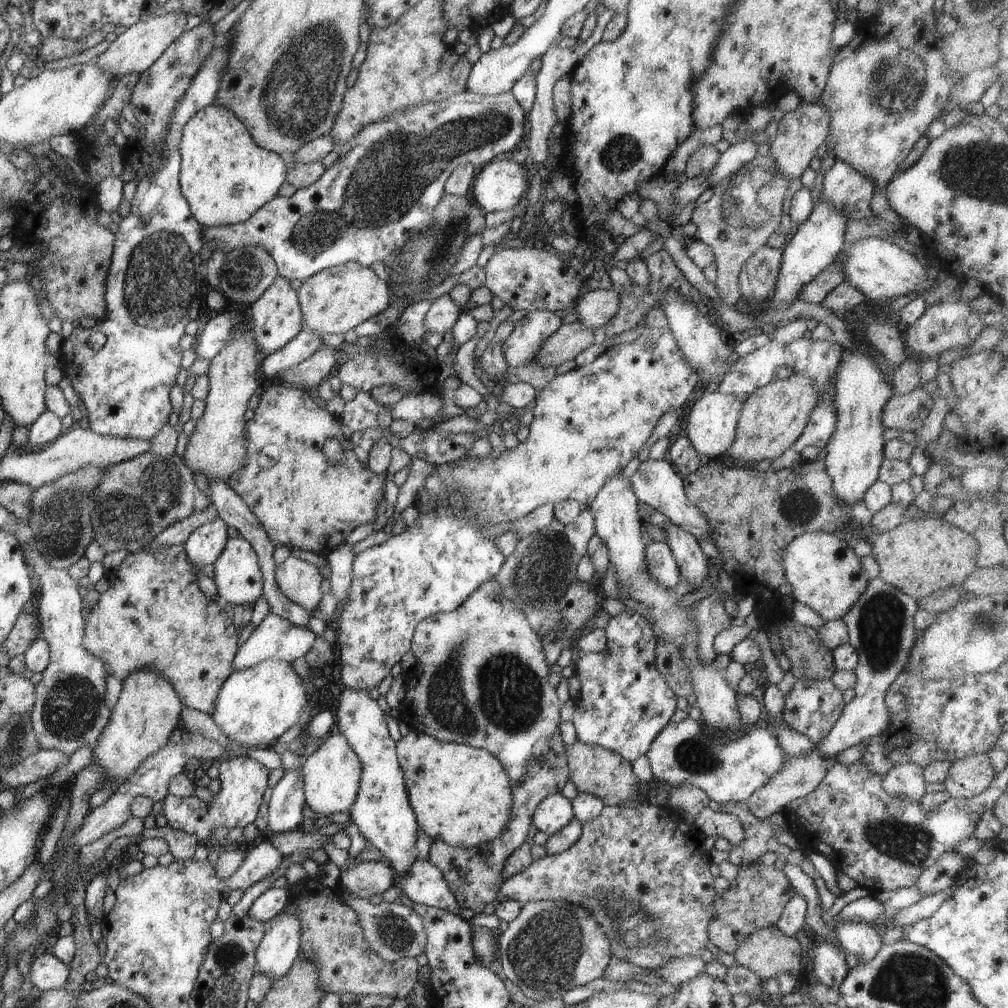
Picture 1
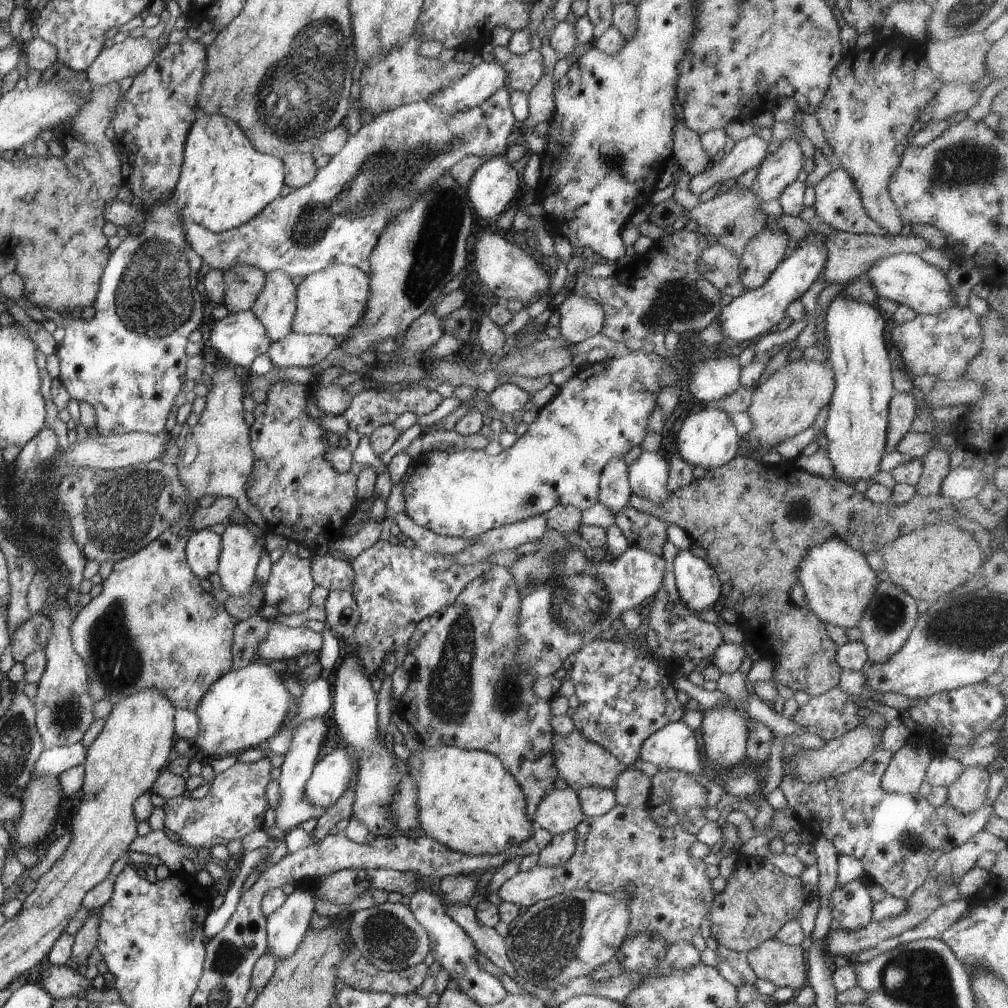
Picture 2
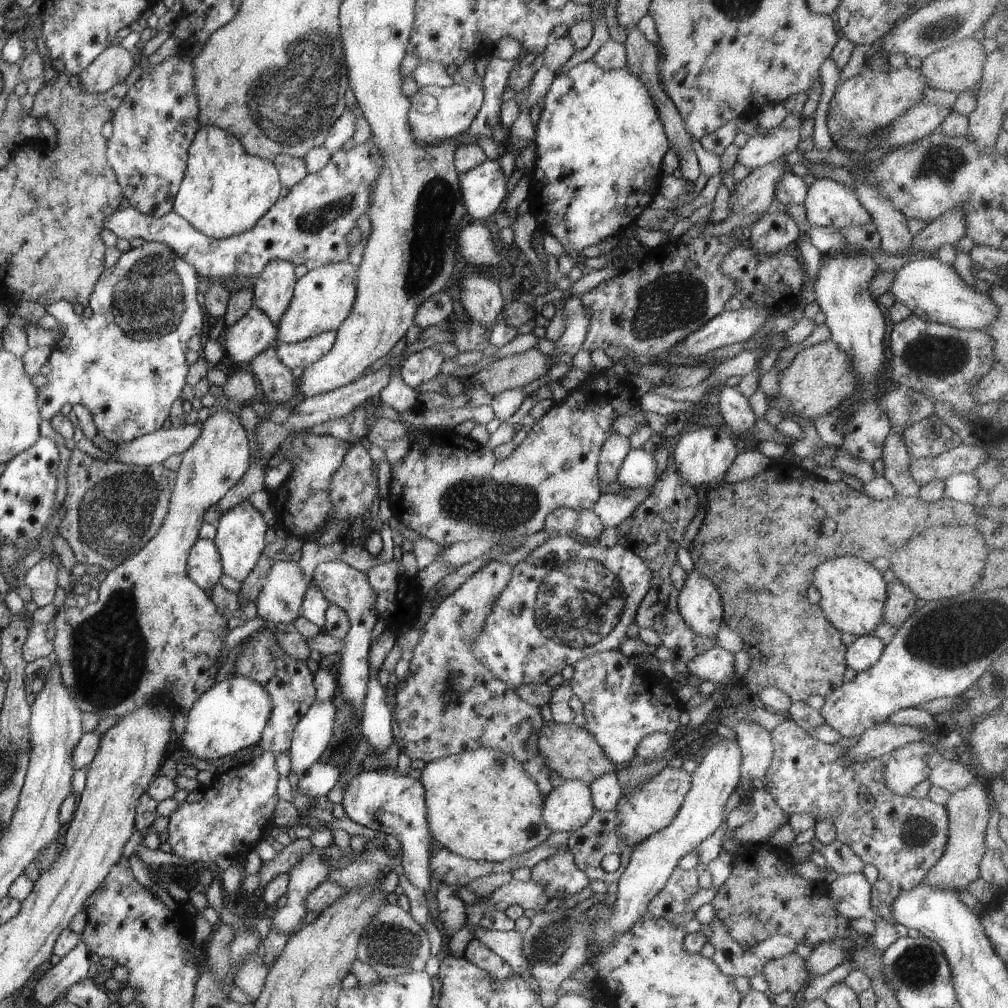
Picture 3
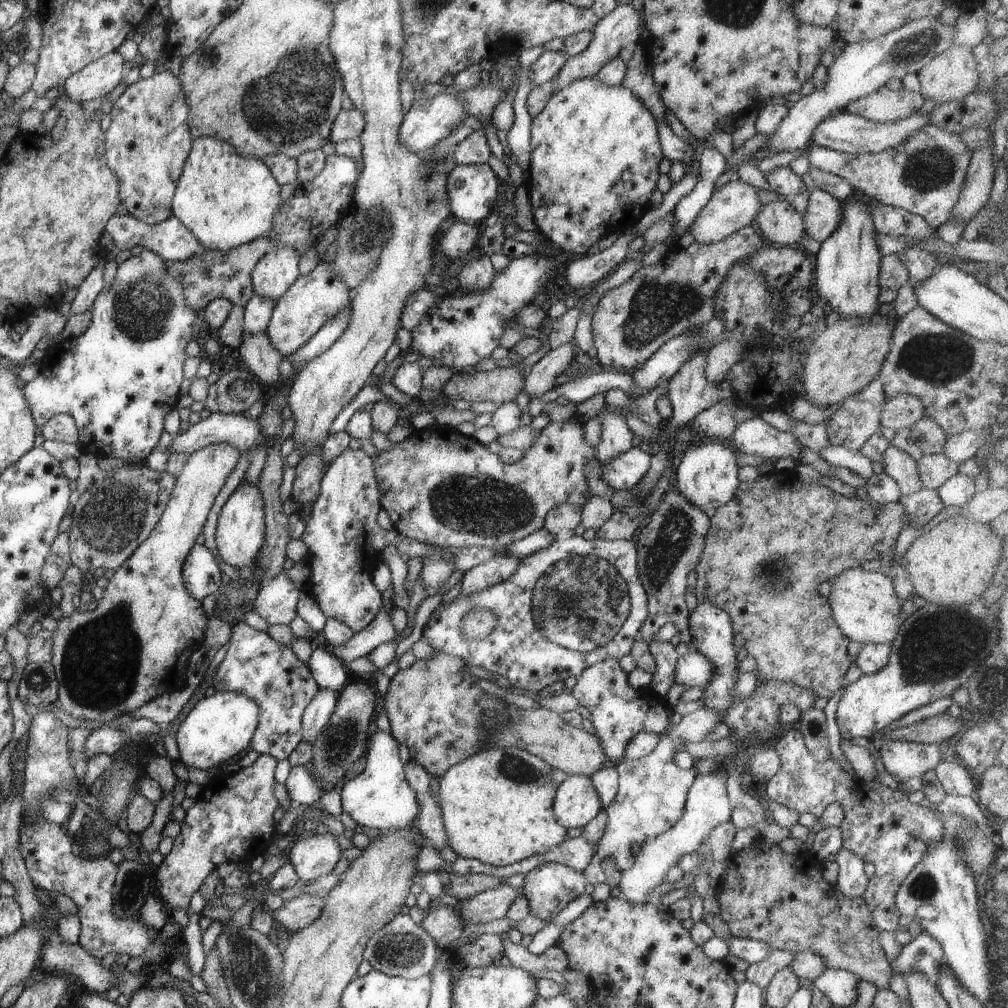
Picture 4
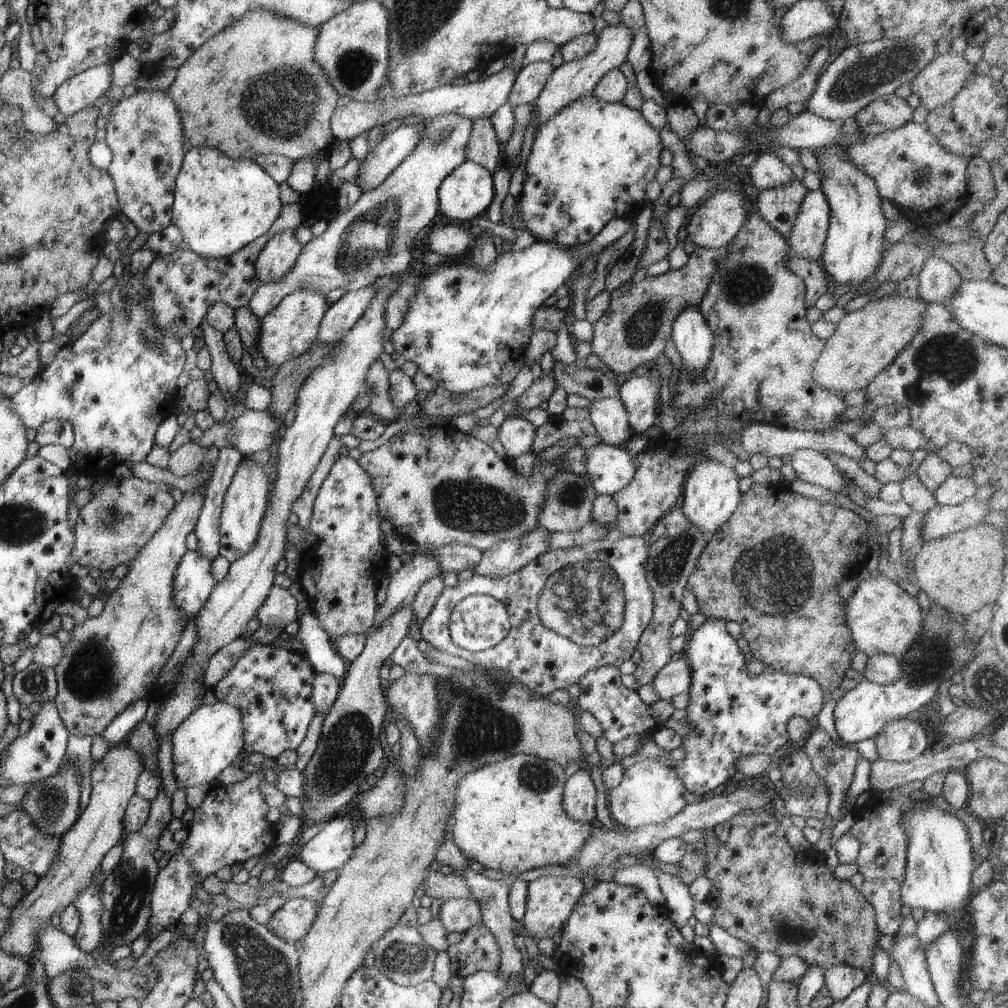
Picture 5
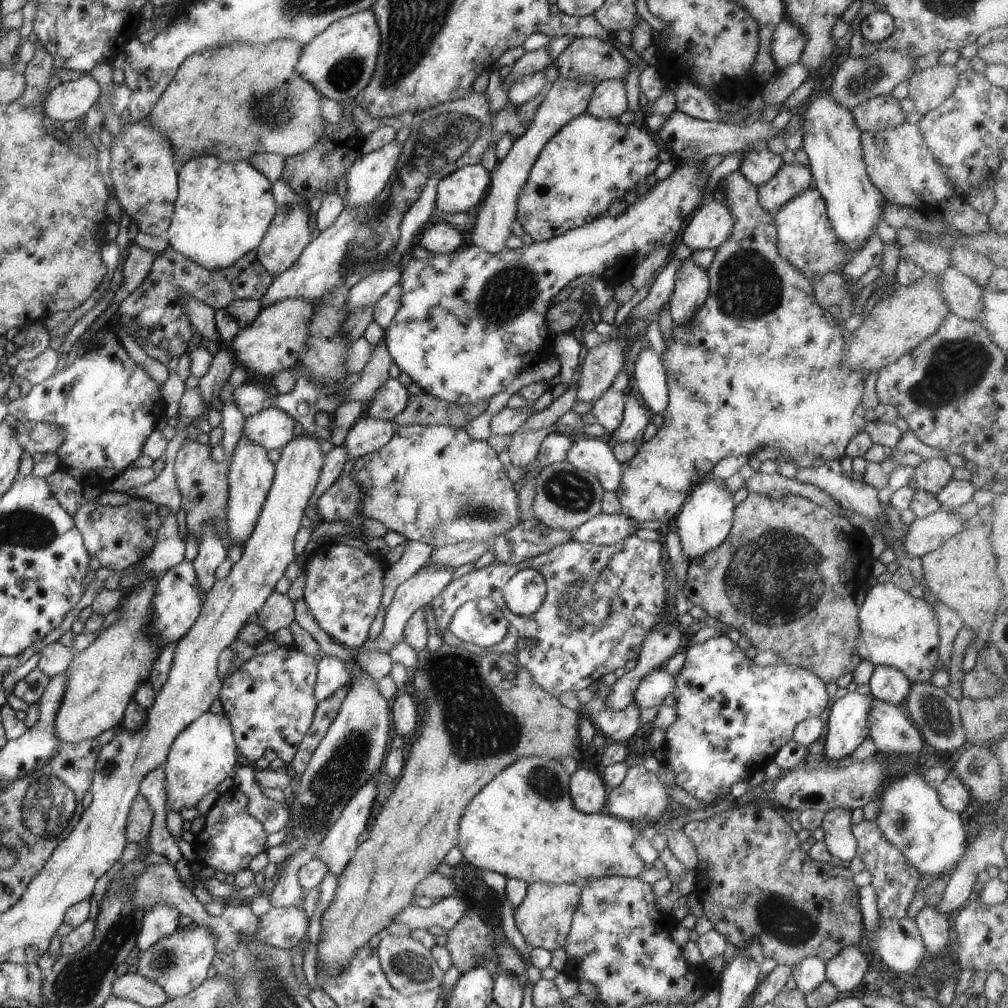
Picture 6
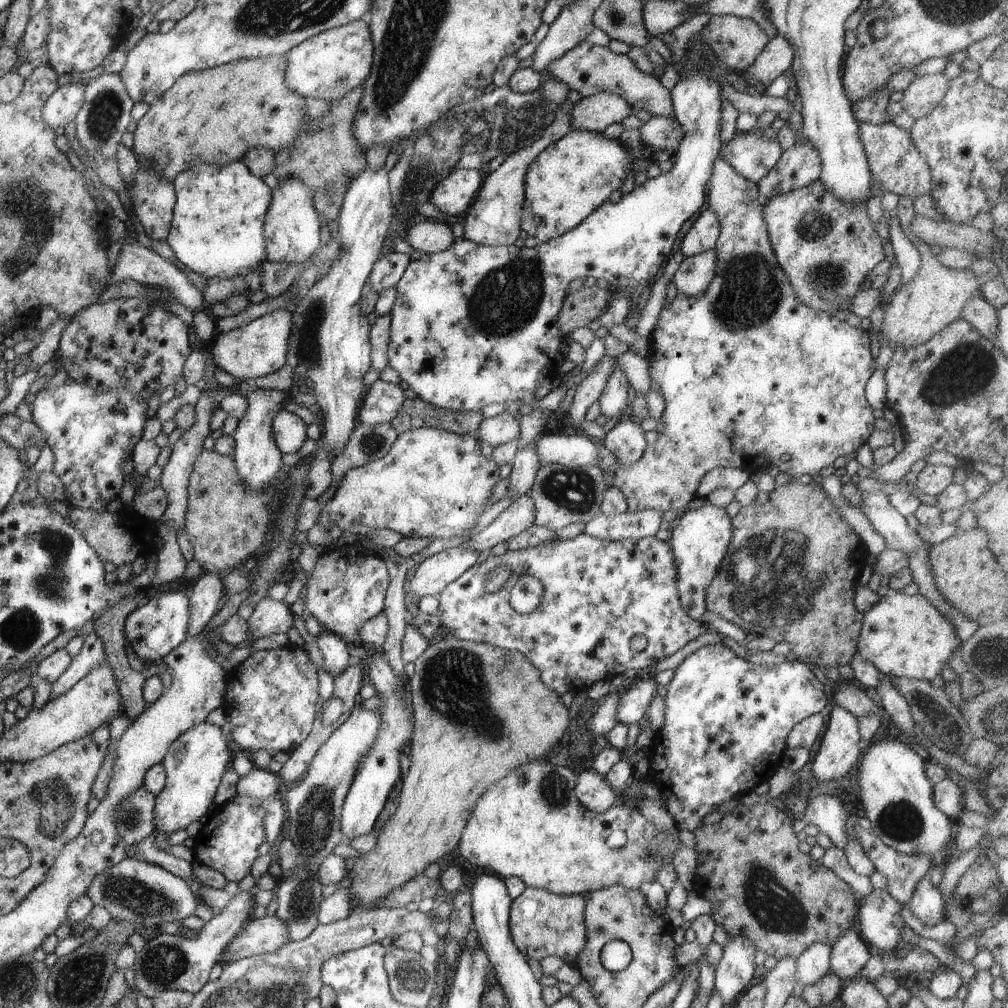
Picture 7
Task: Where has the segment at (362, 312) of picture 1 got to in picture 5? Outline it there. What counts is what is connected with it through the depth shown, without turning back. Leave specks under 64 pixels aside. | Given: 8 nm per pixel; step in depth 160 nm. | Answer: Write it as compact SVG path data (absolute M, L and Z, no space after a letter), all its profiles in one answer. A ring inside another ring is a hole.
M298 289L285 296L276 308L260 319L257 352L267 364L282 366L287 360L303 355L317 340L318 326L328 310L326 296L308 289Z

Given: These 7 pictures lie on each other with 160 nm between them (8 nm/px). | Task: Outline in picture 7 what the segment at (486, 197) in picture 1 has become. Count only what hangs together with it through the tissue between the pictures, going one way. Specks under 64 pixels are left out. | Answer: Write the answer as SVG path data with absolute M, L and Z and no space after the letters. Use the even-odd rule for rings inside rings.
M456 168L436 184L427 201L448 216L462 216L476 198L483 178L479 169Z

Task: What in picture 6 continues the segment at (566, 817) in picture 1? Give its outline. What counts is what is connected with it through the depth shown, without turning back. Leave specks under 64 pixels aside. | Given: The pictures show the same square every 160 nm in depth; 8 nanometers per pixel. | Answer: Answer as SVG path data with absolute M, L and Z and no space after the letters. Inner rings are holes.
M578 769L569 778L573 805L586 814L606 810L608 789L598 769Z

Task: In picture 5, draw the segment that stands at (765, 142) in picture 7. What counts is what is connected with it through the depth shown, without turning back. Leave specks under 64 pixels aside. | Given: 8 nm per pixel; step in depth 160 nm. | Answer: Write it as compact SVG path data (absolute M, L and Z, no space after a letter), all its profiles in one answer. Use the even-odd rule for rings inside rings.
M774 153L760 154L748 169L752 184L758 190L774 188L796 179L791 166L782 162Z

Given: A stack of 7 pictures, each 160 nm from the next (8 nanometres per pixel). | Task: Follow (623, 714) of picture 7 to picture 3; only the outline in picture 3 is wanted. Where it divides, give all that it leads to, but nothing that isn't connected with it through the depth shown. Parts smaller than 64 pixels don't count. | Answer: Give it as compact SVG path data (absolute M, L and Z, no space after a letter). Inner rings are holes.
M716 646L690 660L687 666L689 675L694 675L701 681L722 683L729 680L733 673L736 674L734 663L735 656L732 652Z

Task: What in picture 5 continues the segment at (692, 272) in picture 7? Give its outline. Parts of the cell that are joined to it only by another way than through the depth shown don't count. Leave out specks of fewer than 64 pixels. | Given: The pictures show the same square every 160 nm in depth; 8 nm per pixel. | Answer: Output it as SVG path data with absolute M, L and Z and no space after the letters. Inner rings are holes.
M687 306L678 313L671 338L680 353L682 370L688 371L693 379L699 377L709 363L714 340L699 307Z

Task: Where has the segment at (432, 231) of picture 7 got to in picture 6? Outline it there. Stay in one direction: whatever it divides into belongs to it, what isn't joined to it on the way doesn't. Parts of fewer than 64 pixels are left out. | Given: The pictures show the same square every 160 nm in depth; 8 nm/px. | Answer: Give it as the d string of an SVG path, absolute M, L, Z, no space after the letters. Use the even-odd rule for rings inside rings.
M445 222L428 224L417 236L417 242L433 255L447 255L464 245L460 232Z

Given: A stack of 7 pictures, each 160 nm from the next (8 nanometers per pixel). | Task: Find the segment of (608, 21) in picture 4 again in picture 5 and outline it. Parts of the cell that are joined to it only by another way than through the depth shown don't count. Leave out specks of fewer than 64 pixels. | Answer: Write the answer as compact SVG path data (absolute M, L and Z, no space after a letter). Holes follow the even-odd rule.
M621 22L616 26L607 24L602 35L597 37L596 48L591 53L588 53L584 58L562 63L560 67L555 68L548 76L540 96L535 100L536 128L538 128L538 125L548 122L550 117L558 114L560 109L568 106L572 101L592 95L594 88L608 71L619 68L627 61L632 40L633 34L630 30L627 30L624 23Z

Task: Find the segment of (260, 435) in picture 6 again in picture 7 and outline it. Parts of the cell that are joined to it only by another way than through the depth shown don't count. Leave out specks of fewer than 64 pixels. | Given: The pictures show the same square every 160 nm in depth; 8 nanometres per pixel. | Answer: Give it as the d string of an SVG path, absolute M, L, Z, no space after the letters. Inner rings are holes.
M282 409L273 422L273 433L280 452L285 455L297 453L306 442L306 423L295 413Z

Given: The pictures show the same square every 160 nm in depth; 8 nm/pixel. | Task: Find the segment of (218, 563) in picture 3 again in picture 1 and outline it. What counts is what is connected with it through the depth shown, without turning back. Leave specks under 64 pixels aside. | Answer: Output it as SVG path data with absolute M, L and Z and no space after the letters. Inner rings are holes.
M218 518L199 526L182 544L190 562L195 564L198 570L214 564L223 554L223 548L229 539L227 527L227 524Z

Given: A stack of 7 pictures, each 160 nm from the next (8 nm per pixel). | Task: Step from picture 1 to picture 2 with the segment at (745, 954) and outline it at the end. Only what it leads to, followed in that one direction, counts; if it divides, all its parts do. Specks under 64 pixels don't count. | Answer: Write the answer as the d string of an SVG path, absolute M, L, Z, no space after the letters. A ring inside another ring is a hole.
M768 939L748 953L748 960L758 979L777 987L790 986L799 992L807 982L808 963L802 947L785 945Z

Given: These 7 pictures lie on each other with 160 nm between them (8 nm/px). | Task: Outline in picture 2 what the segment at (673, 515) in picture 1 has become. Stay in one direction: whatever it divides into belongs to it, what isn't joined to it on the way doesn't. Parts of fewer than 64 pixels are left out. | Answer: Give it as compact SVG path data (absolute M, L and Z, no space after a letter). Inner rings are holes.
M643 451L628 467L631 489L638 496L661 503L669 497L669 464L659 451Z

